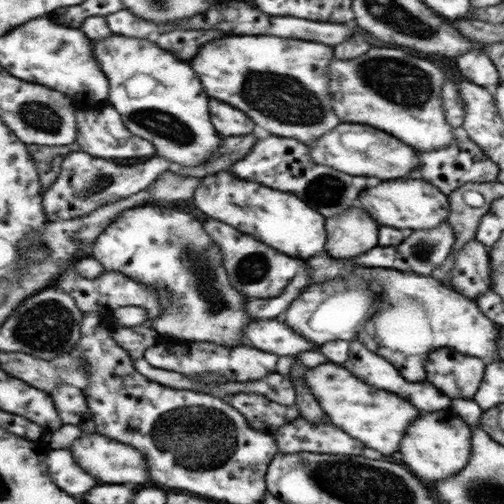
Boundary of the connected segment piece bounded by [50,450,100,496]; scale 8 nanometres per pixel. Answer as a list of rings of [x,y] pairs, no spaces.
[[[68,450],[50,452],[50,474],[54,474],[54,482],[58,482],[62,490],[74,496],[80,496],[100,484],[96,478],[92,478],[86,470],[78,466],[76,458]]]

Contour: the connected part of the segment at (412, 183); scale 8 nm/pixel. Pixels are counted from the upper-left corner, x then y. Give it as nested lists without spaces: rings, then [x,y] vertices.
[[[396,178],[382,182],[378,186],[368,186],[360,196],[362,208],[384,226],[394,228],[416,228],[416,230],[429,230],[437,228],[441,222],[447,220],[452,212],[449,197],[433,183],[418,179]]]

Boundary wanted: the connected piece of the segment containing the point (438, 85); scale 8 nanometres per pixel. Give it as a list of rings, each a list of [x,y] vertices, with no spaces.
[[[386,46],[372,47],[362,58],[356,60],[334,60],[330,66],[329,90],[332,93],[333,107],[342,123],[364,124],[412,145],[417,151],[444,150],[456,140],[457,129],[446,121],[442,107],[442,86],[446,82],[446,72],[434,66],[434,62],[410,56],[402,48]]]

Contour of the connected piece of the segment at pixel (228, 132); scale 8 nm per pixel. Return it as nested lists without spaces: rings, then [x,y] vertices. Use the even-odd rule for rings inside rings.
[[[213,99],[209,102],[209,110],[212,113],[213,126],[218,134],[225,137],[246,136],[254,132],[254,121],[246,116],[245,111],[230,106],[229,103]]]

